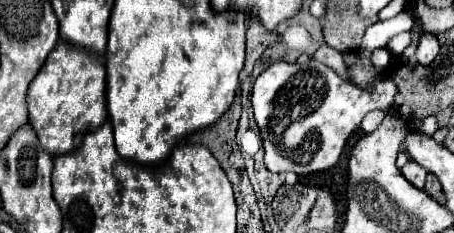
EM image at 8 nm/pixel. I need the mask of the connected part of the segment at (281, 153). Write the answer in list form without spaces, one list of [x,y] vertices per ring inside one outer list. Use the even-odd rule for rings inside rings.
[[[315,59],[293,65],[273,63],[253,85],[253,109],[263,137],[265,167],[271,173],[295,171],[297,175],[331,169],[361,119],[373,109],[389,113],[395,93],[397,85],[389,75],[385,75],[385,81],[377,77],[377,85],[367,91],[341,79],[331,67]]]

